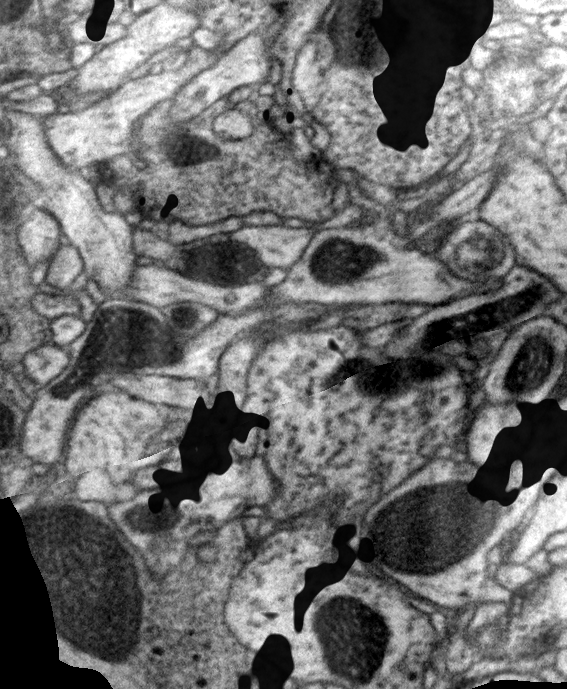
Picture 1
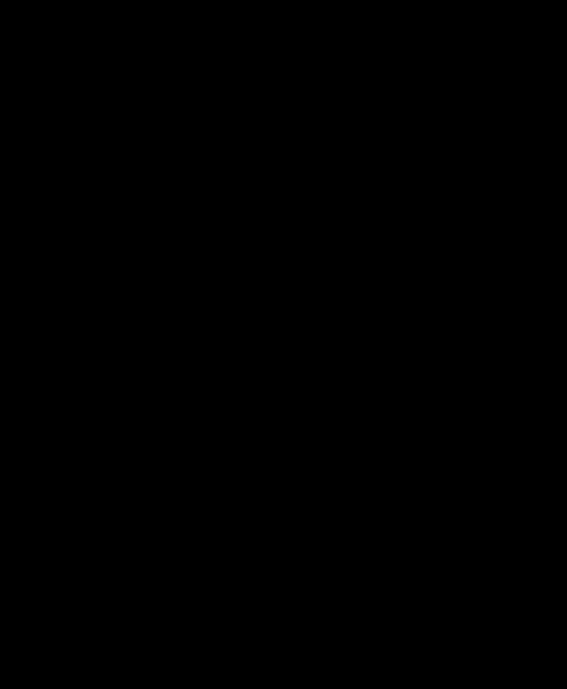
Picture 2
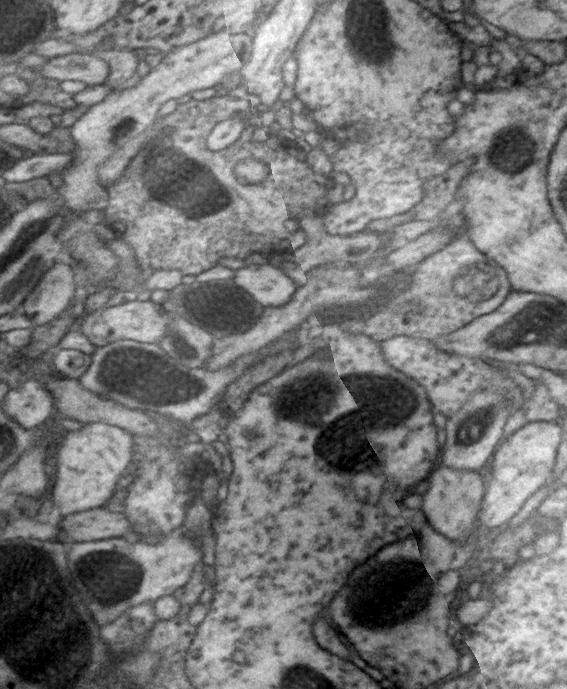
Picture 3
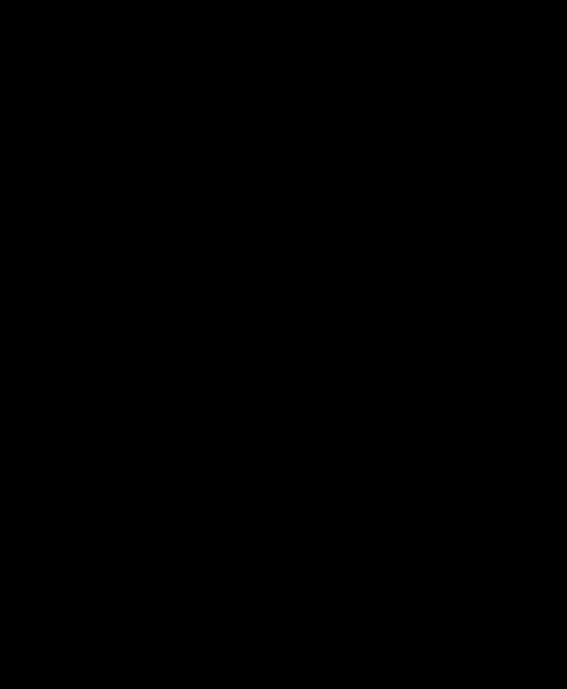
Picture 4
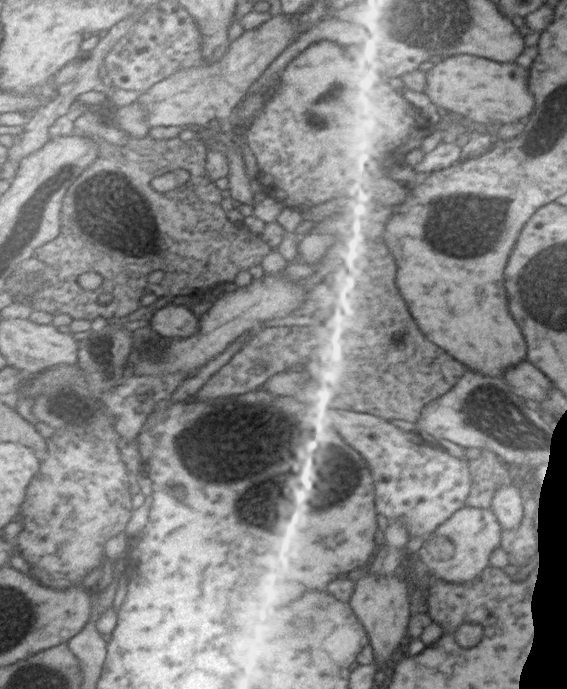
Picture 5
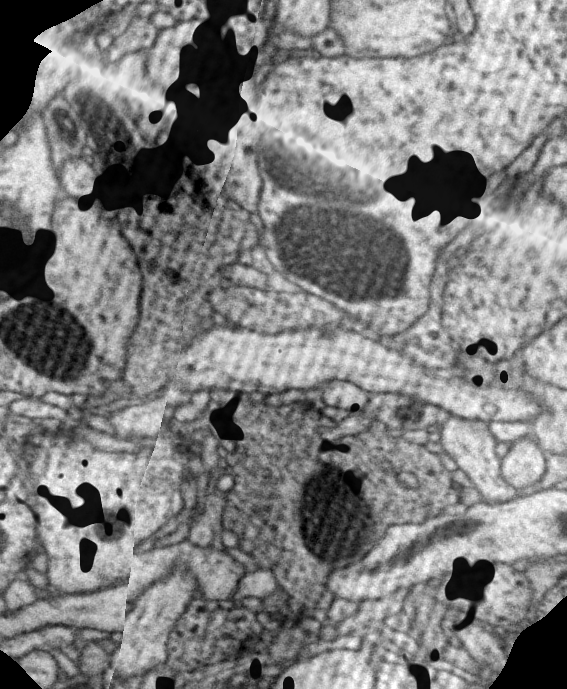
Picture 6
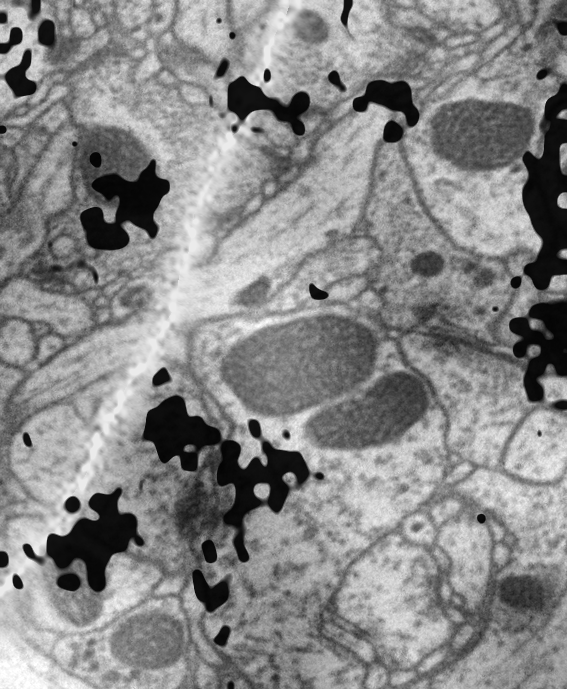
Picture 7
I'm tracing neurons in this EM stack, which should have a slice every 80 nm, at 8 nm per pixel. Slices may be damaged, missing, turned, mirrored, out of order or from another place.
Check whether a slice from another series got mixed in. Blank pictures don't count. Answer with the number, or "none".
none

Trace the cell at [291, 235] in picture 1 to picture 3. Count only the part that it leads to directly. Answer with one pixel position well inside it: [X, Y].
[269, 285]

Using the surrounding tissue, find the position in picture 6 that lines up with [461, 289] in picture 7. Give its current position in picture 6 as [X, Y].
[164, 234]

